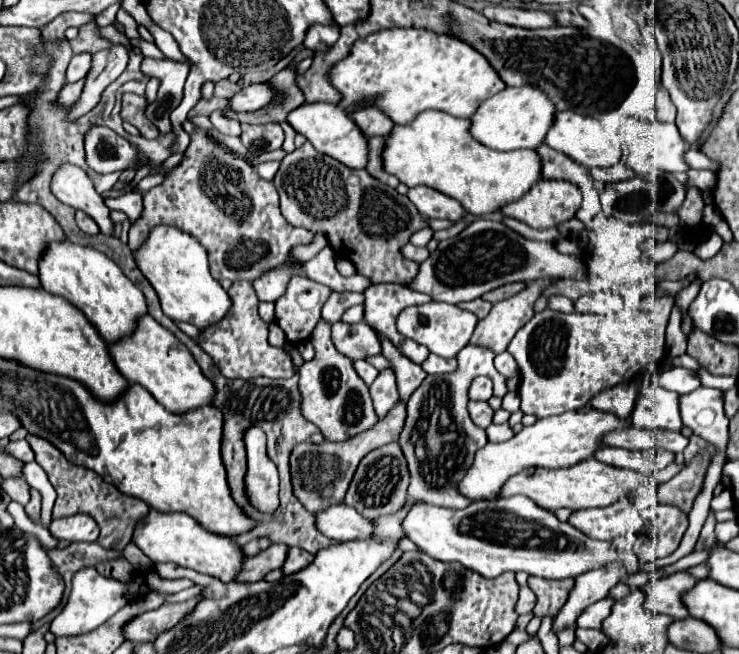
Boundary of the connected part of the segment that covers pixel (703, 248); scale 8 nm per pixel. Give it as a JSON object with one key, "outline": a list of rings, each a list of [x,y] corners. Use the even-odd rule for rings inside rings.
{"outline":[[[711,232],[711,234],[709,234],[709,240],[707,240],[705,244],[699,244],[693,252],[695,252],[699,258],[707,260],[707,258],[713,258],[713,256],[721,250],[721,246],[723,246],[721,236],[719,236],[717,232]]]}

